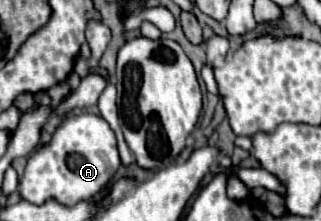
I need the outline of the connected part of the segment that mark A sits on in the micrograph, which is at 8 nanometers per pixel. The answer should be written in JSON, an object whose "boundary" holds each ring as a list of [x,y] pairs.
{"boundary":[[[89,113],[69,115],[57,127],[49,145],[29,155],[23,179],[19,181],[19,193],[36,205],[42,205],[47,199],[55,199],[61,205],[75,205],[99,195],[109,185],[119,163],[115,133],[103,117]]]}

